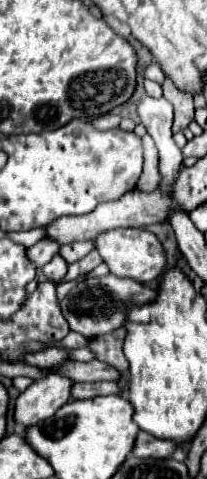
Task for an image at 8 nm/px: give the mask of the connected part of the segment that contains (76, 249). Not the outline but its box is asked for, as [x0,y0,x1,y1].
[59,240,93,264]

